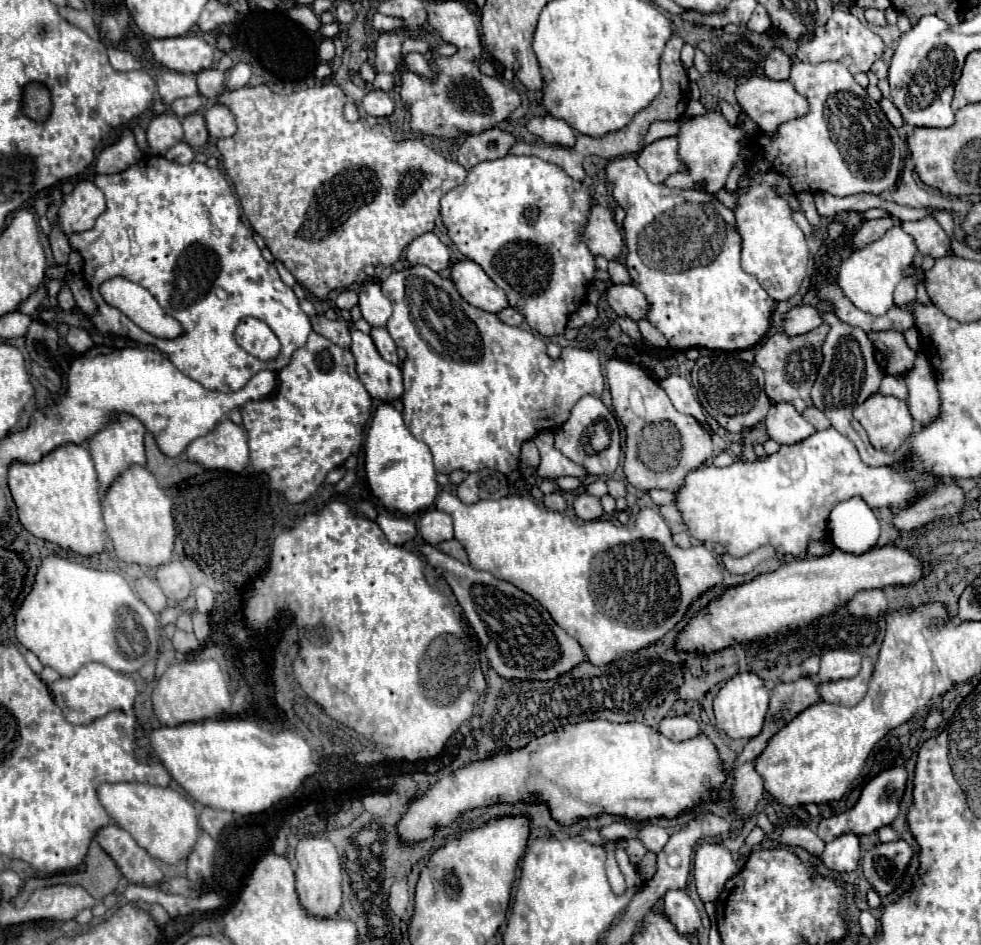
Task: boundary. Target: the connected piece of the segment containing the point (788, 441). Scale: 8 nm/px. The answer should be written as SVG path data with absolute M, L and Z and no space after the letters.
M791 403L771 405L765 425L769 437L779 445L793 445L815 433L815 427L809 425Z

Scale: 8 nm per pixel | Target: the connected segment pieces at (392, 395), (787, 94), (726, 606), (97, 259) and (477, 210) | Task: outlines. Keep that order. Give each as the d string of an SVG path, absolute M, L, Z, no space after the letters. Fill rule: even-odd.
M353 329L351 337L353 337L351 353L355 355L357 361L357 375L365 389L369 391L369 395L381 401L399 399L403 395L401 369L397 365L387 363L379 355L371 335Z
M753 77L753 79L745 81L743 85L739 85L735 95L737 95L737 101L739 101L743 113L747 113L753 121L757 121L761 131L769 137L773 137L777 133L777 127L781 123L799 119L801 115L807 115L807 111L809 111L809 101L805 99L805 95L797 93L789 81L771 81L767 77Z
M897 545L873 547L863 555L853 555L835 549L823 557L793 559L783 563L777 571L753 577L747 583L727 587L709 605L697 611L689 623L677 633L677 651L721 651L733 643L747 643L753 639L767 639L785 629L795 631L805 623L815 623L827 613L835 613L839 605L847 605L855 593L863 589L907 587L919 583L929 575L935 563L933 553L925 559L911 549Z
M143 157L133 167L115 175L97 175L95 181L105 193L107 211L95 221L91 231L71 233L69 243L75 251L81 253L85 261L83 277L91 287L93 299L99 305L99 313L93 315L93 323L99 331L123 335L137 343L151 345L165 353L181 373L199 381L205 389L215 389L223 393L239 391L255 373L263 369L281 371L289 363L291 353L305 345L307 333L311 333L311 323L307 315L299 309L293 289L281 281L275 265L263 259L261 249L253 241L253 231L241 219L235 193L219 169L211 169L205 163L195 161L179 165L167 161L165 157ZM113 277L123 277L145 287L165 309L165 313L173 315L173 319L181 323L183 333L175 339L157 339L149 333L141 333L139 327L131 325L127 315L107 305L99 295L99 285ZM243 317L263 319L271 327L271 331L281 341L281 351L277 359L259 361L237 345L233 333Z
M507 155L501 161L485 161L469 169L467 179L441 199L441 219L457 249L485 269L507 293L511 307L525 315L529 327L551 337L561 335L569 315L587 301L587 289L595 275L595 257L583 241L591 205L589 189L573 181L561 167L533 155Z

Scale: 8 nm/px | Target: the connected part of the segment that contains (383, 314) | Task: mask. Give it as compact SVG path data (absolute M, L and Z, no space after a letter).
M367 283L359 293L359 309L371 327L385 327L391 317L391 301L383 295L379 283Z

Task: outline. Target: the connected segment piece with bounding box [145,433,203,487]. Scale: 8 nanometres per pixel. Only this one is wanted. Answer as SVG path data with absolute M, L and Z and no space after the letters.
M151 433L145 435L145 453L147 453L147 469L155 475L161 487L171 487L183 479L203 473L203 467L197 463L191 463L189 459L183 461L181 457L175 457L175 459L165 457L155 445L155 439Z

